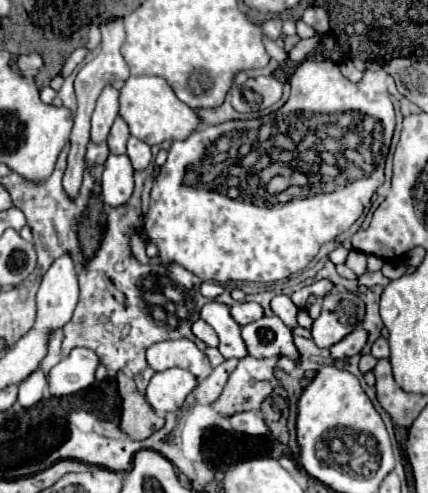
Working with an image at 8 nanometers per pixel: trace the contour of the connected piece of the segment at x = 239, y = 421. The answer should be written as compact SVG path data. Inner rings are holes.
M242 411L242 413L234 413L230 415L230 427L234 431L240 431L240 433L246 433L246 435L264 435L268 433L268 427L264 423L264 419L260 417L260 413L256 411Z

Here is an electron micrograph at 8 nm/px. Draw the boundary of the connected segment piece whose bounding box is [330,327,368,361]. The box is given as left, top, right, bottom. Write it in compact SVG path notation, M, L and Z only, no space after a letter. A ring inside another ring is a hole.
M354 329L350 335L346 335L342 341L338 341L336 345L330 347L330 355L336 359L336 361L344 361L352 355L358 355L362 351L362 347L366 345L366 339L368 339L368 333L364 329Z

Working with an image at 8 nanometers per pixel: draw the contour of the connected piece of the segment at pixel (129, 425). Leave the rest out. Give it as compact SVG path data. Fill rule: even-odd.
M118 373L118 393L122 399L120 431L130 439L146 439L164 425L164 419L152 411L144 395L138 393L134 381L124 373Z

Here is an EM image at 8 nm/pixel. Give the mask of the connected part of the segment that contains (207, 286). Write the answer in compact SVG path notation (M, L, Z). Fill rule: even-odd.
M202 283L200 293L202 293L204 297L208 297L208 299L216 299L218 295L224 293L224 287L218 285L218 283Z

